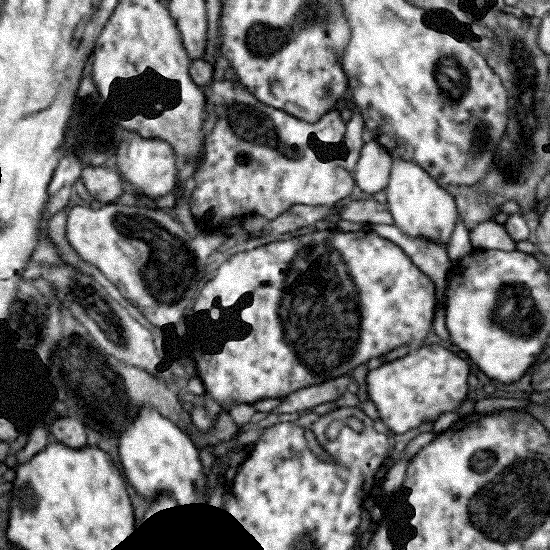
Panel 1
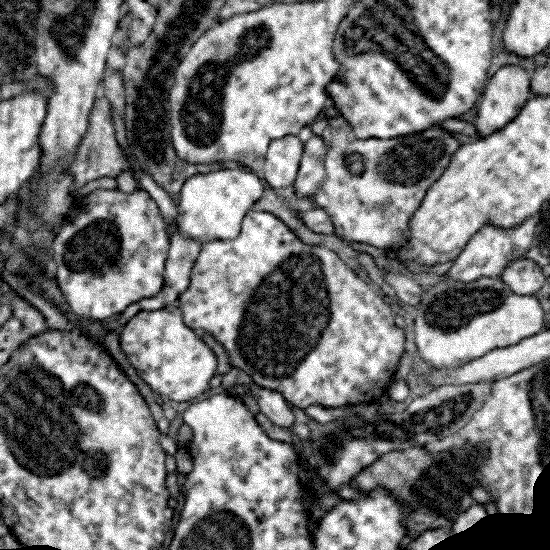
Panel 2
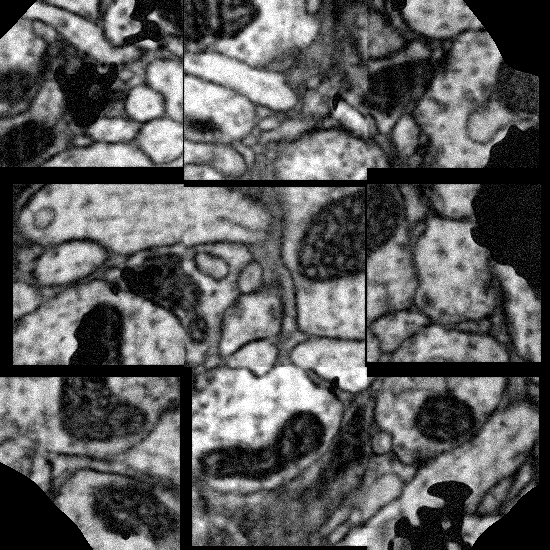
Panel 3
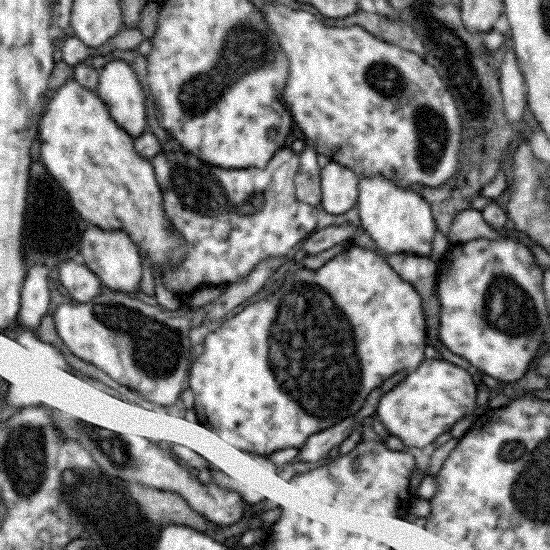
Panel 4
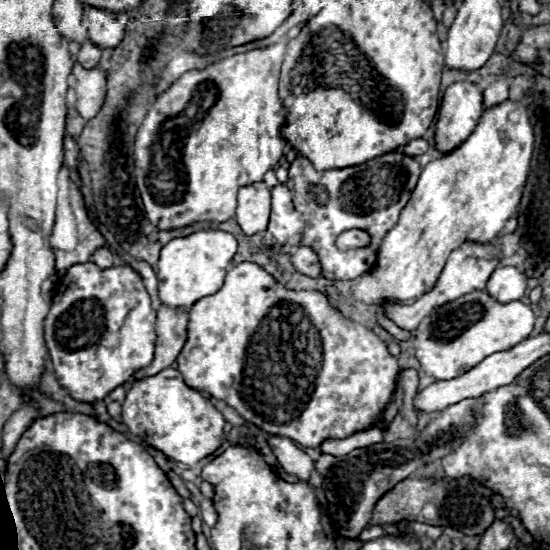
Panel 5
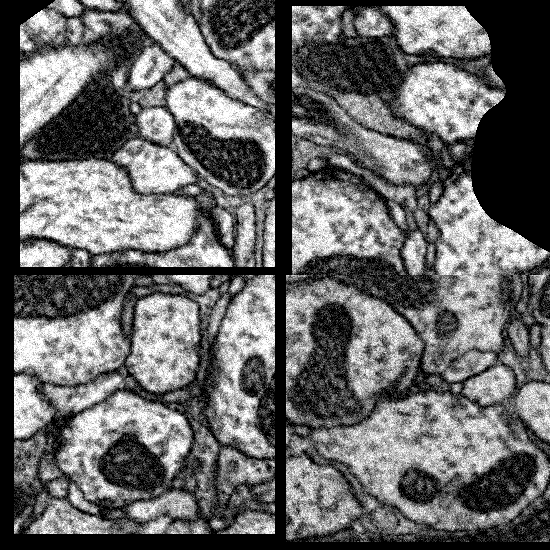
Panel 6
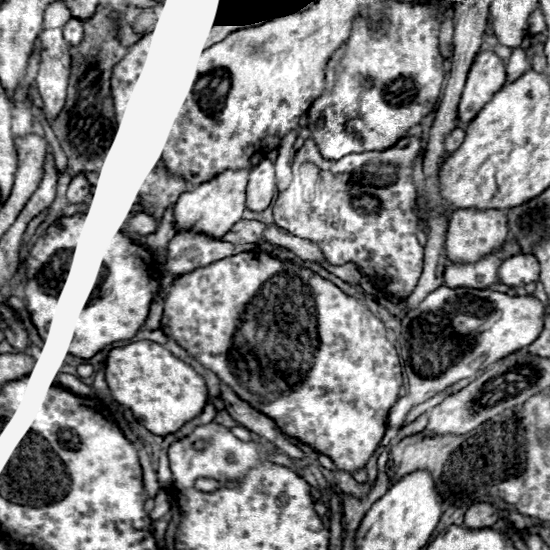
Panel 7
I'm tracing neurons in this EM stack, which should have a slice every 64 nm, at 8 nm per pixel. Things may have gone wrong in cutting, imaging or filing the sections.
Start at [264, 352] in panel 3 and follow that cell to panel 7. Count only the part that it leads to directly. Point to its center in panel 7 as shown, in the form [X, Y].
[261, 184]

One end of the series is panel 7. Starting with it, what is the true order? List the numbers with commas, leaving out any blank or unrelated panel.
7, 1, 4, 6, 2, 5, 3

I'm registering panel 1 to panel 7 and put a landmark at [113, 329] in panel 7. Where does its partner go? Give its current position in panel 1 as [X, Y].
[472, 343]

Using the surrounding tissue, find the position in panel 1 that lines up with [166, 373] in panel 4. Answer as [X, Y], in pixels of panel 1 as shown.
[174, 290]

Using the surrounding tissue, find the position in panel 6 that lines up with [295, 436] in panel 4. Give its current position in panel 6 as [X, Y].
[392, 238]

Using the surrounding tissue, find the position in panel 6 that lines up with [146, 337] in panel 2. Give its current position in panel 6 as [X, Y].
[168, 368]

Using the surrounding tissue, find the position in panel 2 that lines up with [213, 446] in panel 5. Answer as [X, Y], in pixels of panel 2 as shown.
[202, 390]

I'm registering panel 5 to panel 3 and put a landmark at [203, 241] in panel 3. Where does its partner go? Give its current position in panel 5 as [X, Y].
[374, 253]

